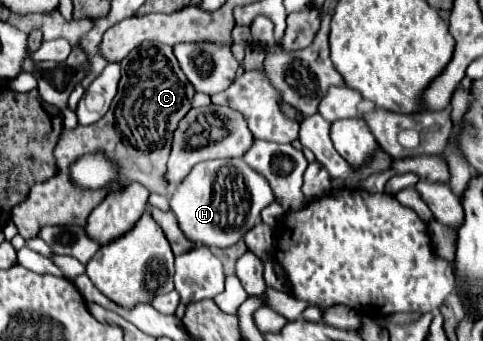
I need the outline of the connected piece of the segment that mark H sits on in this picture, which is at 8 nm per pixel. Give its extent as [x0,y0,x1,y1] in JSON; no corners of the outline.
[171,157,273,247]

